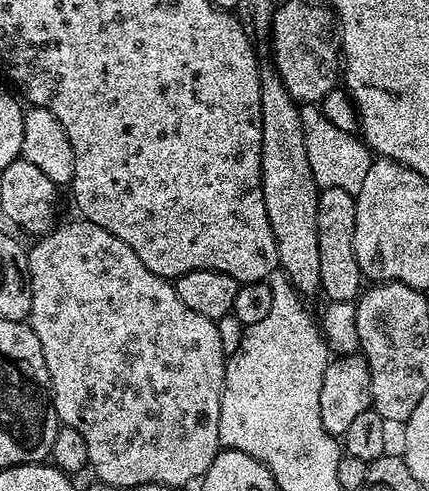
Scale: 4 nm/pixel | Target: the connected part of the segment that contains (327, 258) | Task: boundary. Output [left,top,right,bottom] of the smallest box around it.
[317,188,365,303]

